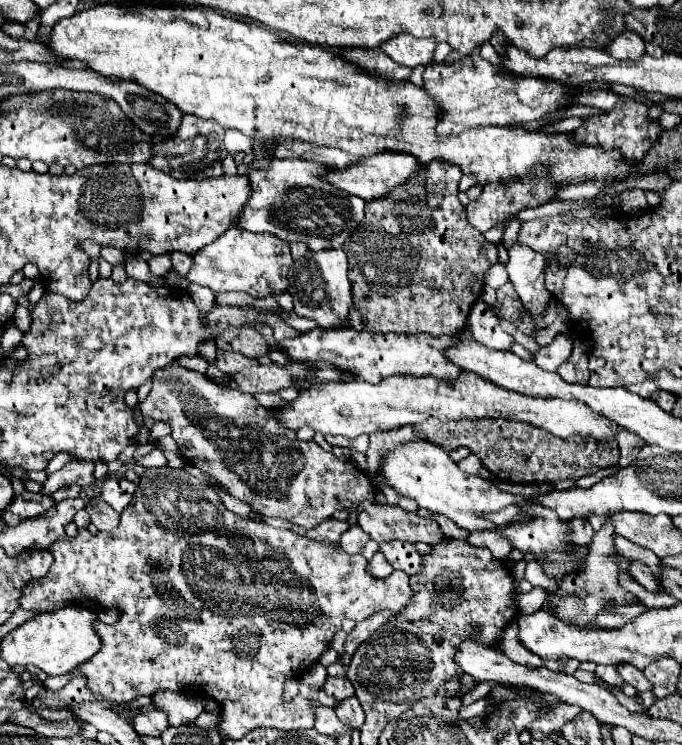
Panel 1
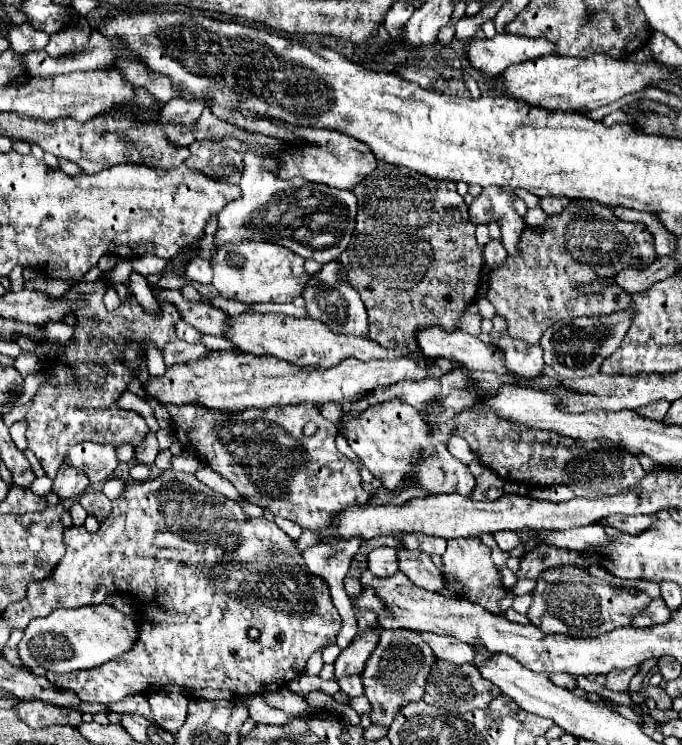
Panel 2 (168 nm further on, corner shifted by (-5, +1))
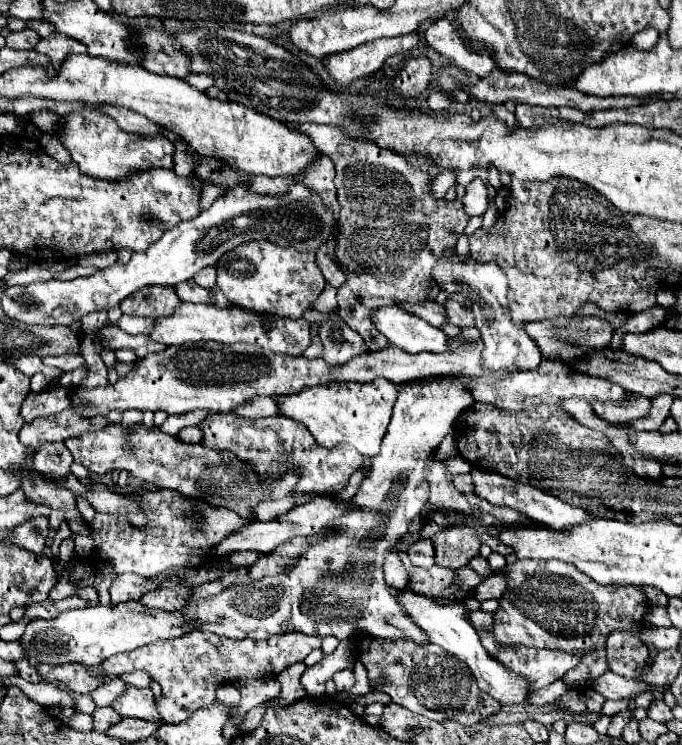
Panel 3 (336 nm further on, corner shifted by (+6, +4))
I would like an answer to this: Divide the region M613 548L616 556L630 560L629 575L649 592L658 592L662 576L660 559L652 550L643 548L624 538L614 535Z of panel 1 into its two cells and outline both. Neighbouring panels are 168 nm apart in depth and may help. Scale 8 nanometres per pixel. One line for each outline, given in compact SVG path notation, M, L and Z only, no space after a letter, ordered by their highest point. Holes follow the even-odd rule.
M614 535L613 537L613 548L616 556L622 556L630 561L636 560L645 564L653 571L653 575L655 575L657 579L660 579L662 576L660 559L652 550L638 546L638 544L634 544L630 542L630 540L627 540L627 538L619 535Z
M632 560L628 567L629 575L631 575L638 584L643 586L644 589L649 592L658 592L659 579L653 575L653 571L651 571L648 566L636 560Z

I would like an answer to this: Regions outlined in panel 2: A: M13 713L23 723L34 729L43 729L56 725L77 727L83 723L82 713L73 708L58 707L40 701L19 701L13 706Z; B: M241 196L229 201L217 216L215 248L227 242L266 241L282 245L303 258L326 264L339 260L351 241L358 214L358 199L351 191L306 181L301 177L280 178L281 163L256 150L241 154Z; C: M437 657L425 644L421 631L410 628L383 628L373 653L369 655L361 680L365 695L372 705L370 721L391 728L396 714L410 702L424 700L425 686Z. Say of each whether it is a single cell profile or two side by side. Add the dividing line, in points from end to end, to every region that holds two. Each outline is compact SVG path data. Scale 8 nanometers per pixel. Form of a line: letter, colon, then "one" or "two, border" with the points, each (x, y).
A: one
B: one
C: one

